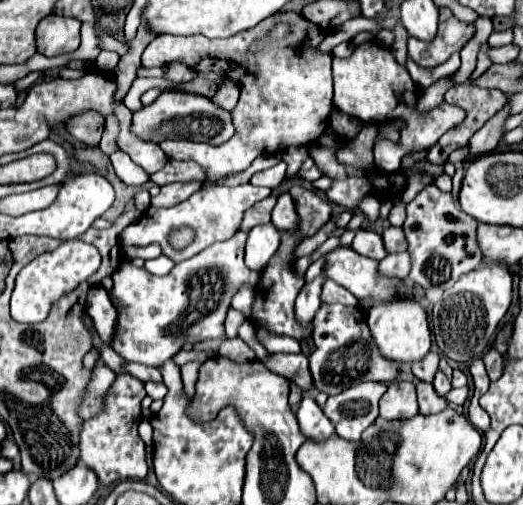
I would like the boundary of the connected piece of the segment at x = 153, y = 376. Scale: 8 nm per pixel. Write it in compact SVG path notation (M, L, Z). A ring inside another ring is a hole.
M125 364L125 372L143 380L143 382L161 382L161 372L157 368L151 368L151 366L141 366L141 364Z

